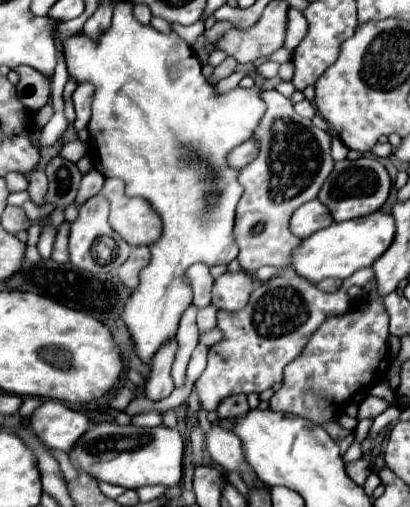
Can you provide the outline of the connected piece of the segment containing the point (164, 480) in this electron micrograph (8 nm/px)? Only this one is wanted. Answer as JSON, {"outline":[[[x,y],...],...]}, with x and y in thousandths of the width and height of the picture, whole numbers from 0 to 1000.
{"outline":[[[283,834],[224,838],[171,890],[180,917],[200,921],[244,949],[293,957],[302,964],[341,964],[351,957],[434,957],[444,945],[444,897],[449,866],[429,846],[400,838],[371,846],[327,838],[298,842]]]}

